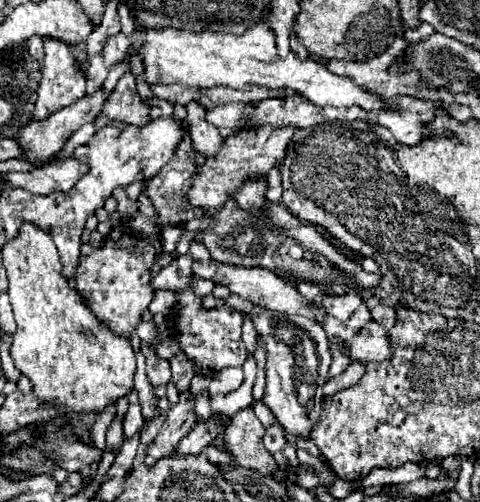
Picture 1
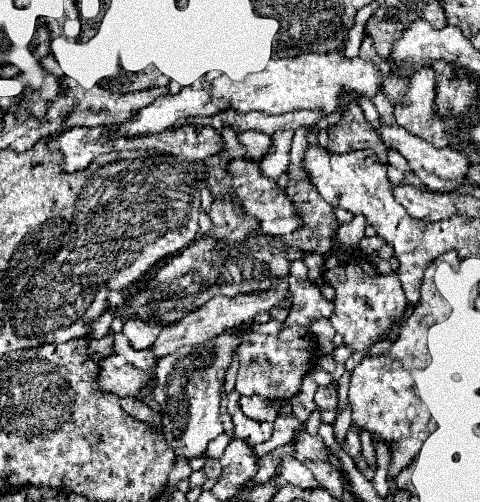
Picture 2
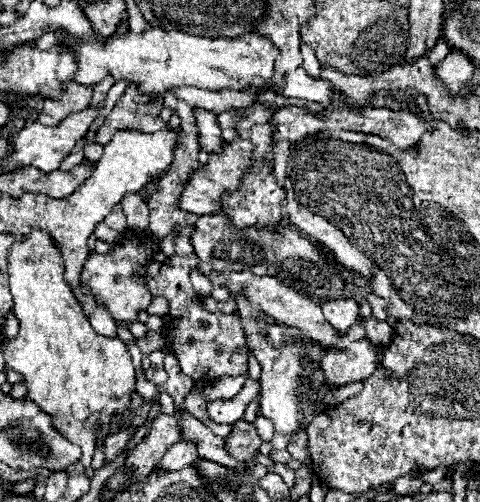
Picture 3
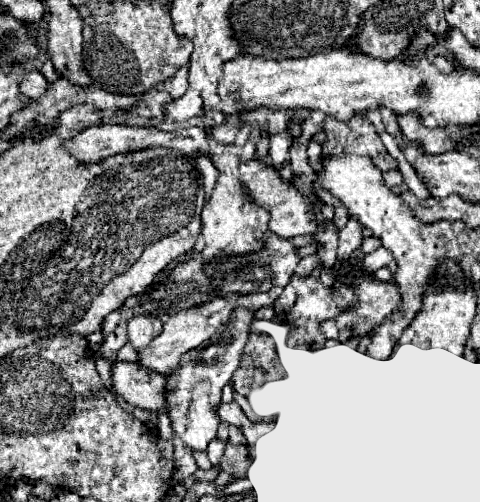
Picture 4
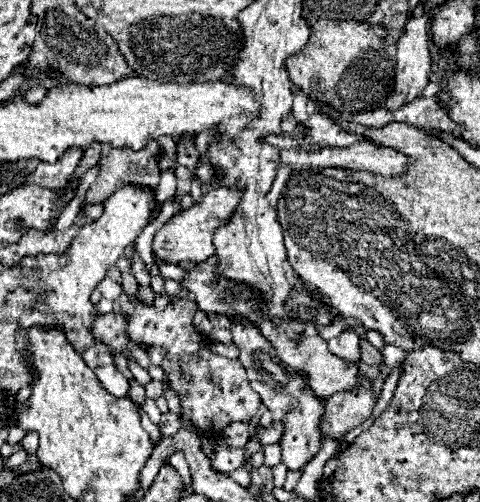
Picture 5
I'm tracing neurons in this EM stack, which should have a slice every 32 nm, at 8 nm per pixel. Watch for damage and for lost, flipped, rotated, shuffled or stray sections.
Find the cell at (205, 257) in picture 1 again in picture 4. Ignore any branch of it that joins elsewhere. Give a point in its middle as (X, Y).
(186, 330)

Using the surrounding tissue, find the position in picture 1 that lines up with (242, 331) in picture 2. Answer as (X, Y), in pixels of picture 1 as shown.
(239, 303)

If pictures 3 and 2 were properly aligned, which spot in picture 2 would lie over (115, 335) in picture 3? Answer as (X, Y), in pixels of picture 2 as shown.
(368, 358)

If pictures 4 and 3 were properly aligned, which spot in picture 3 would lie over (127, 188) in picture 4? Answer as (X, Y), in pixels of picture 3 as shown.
(359, 170)

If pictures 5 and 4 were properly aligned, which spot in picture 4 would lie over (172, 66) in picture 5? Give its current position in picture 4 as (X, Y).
(306, 40)

